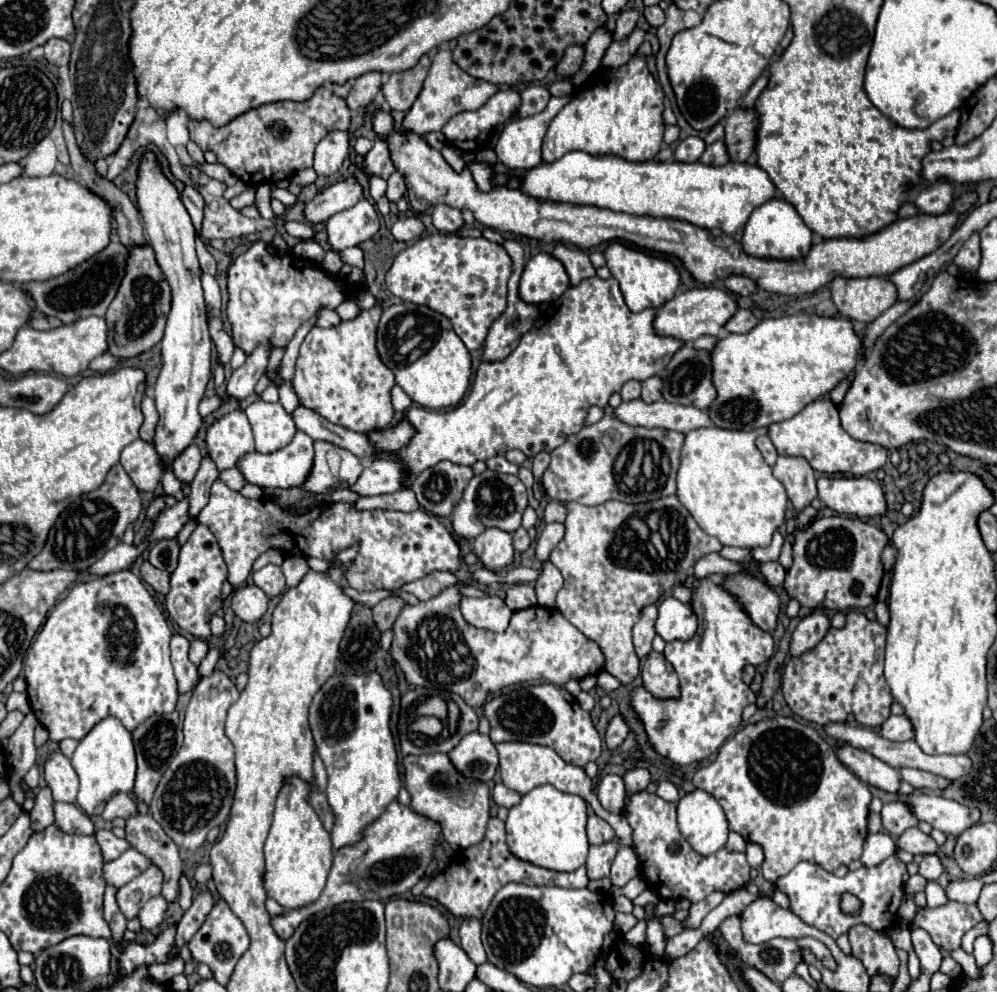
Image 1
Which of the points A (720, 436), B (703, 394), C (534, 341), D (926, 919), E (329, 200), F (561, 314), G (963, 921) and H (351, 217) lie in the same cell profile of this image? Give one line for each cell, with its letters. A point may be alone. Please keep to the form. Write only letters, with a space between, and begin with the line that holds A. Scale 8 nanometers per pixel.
A
B
C F
D G
E
H

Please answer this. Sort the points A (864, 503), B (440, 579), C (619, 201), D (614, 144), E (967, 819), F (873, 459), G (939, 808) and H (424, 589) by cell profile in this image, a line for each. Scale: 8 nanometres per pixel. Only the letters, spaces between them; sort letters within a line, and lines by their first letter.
A
B H
C
D
E G
F

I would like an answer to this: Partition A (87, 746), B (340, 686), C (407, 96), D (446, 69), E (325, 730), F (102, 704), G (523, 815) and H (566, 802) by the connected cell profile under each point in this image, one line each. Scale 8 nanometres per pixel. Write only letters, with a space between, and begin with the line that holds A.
A
B E
C
D
F
G H

